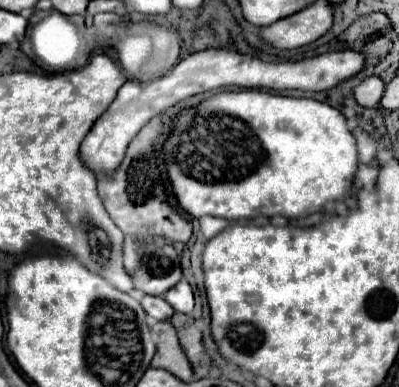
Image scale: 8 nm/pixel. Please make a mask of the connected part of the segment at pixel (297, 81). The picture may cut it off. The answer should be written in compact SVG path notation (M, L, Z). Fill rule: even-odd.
M217 48L217 50L203 50L197 54L191 54L187 58L183 58L181 62L177 62L167 74L163 74L157 80L151 82L139 82L139 80L129 80L123 84L123 88L119 90L115 102L109 106L109 110L95 122L95 126L91 128L91 132L87 134L87 138L81 144L81 156L83 160L99 174L99 172L113 172L115 166L119 166L119 162L123 160L125 148L129 144L131 138L135 138L135 134L143 128L143 124L147 124L153 116L165 112L167 108L175 106L177 102L193 96L193 94L201 94L201 92L209 92L209 90L217 90L217 88L225 88L225 86L239 86L239 88L269 88L269 90L309 90L309 92L327 92L331 88L337 88L339 84L347 82L349 78L357 76L363 68L365 68L365 60L367 56L363 52L355 52L355 50L333 50L333 52L325 52L325 54L317 54L311 58L303 58L297 62L263 62L255 56L249 54L241 54L235 50L227 50L227 48Z

